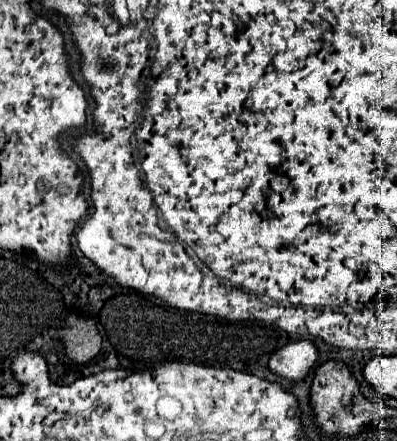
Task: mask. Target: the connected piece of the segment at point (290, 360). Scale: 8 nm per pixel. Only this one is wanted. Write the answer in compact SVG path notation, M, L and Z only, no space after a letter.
M301 339L295 343L287 343L279 351L275 351L269 359L269 369L283 379L301 381L307 377L309 369L317 359L317 349L311 341Z

